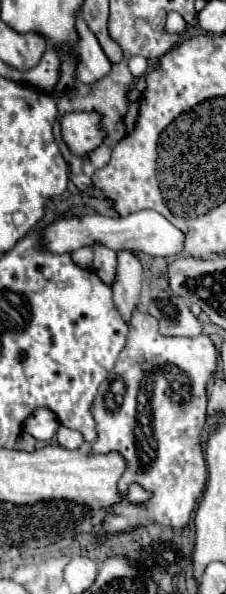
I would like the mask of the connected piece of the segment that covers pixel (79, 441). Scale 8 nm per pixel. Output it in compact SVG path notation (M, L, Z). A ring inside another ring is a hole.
M63 425L57 431L57 441L59 441L59 445L63 445L67 449L79 449L79 447L85 445L81 433L77 433L77 431L69 429L69 427L63 427Z

